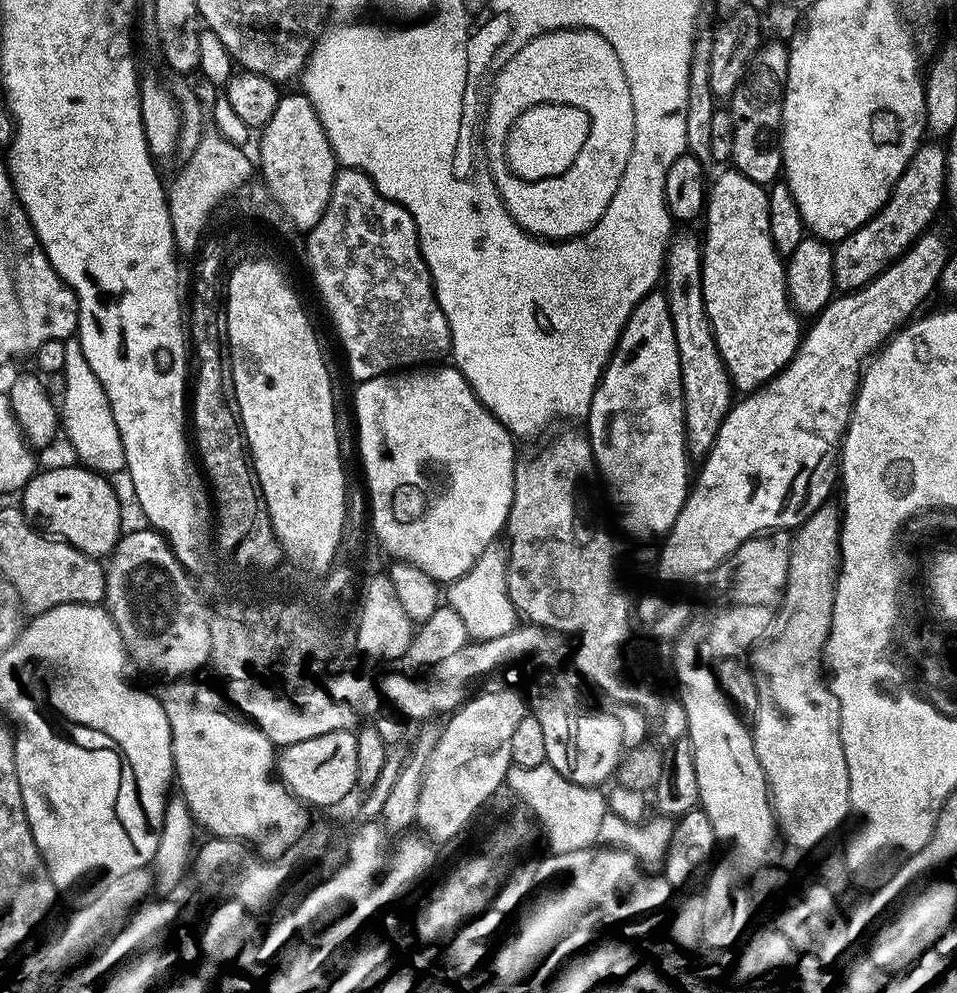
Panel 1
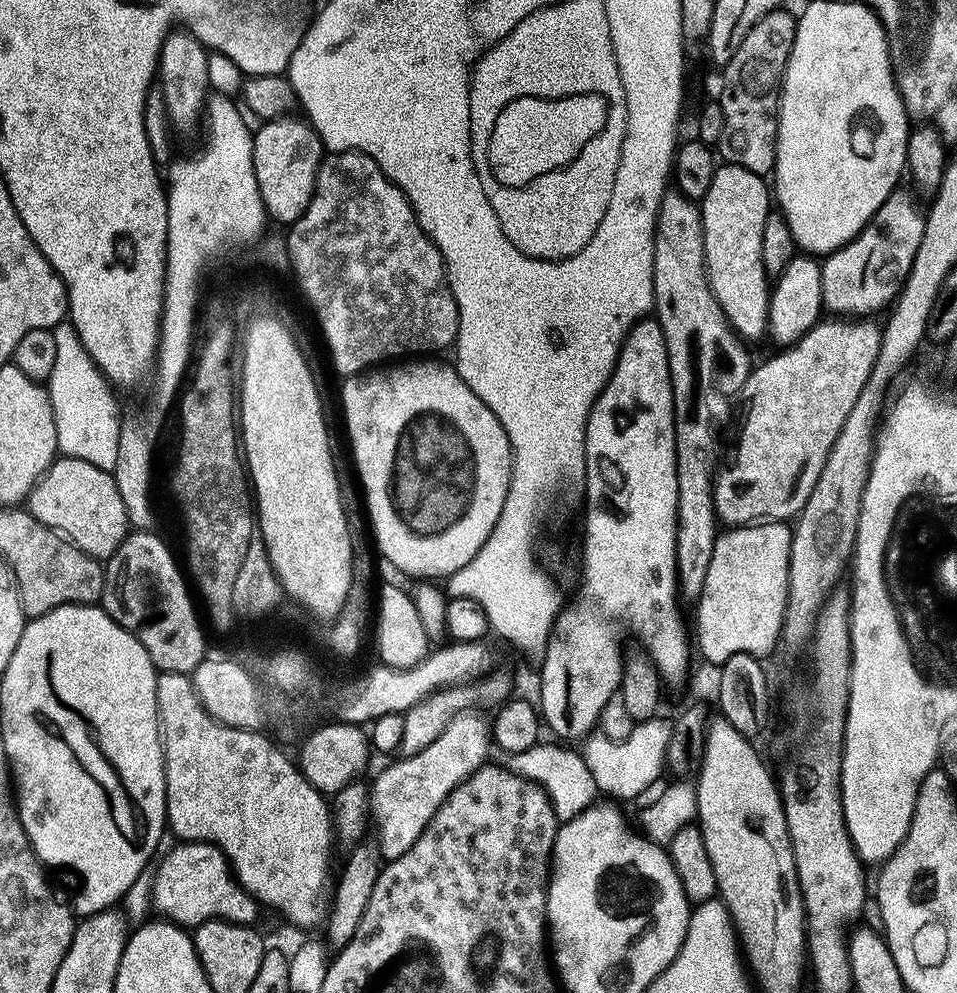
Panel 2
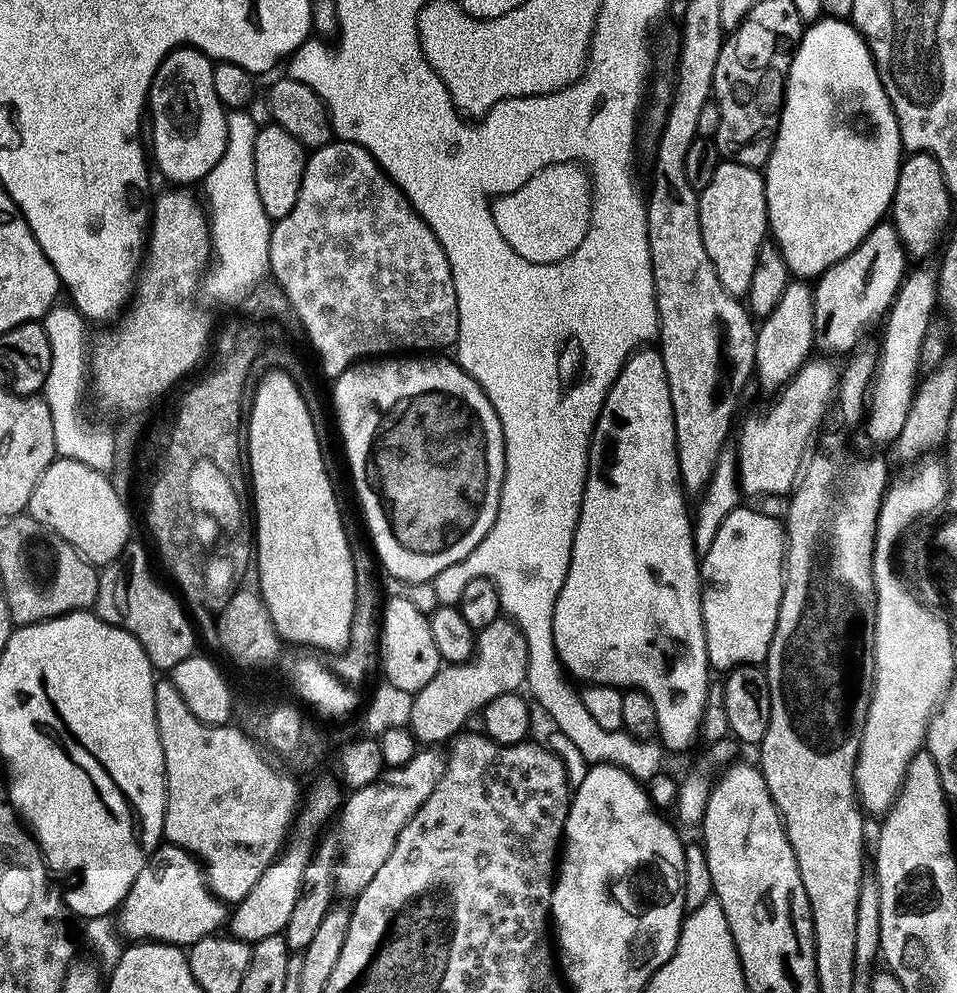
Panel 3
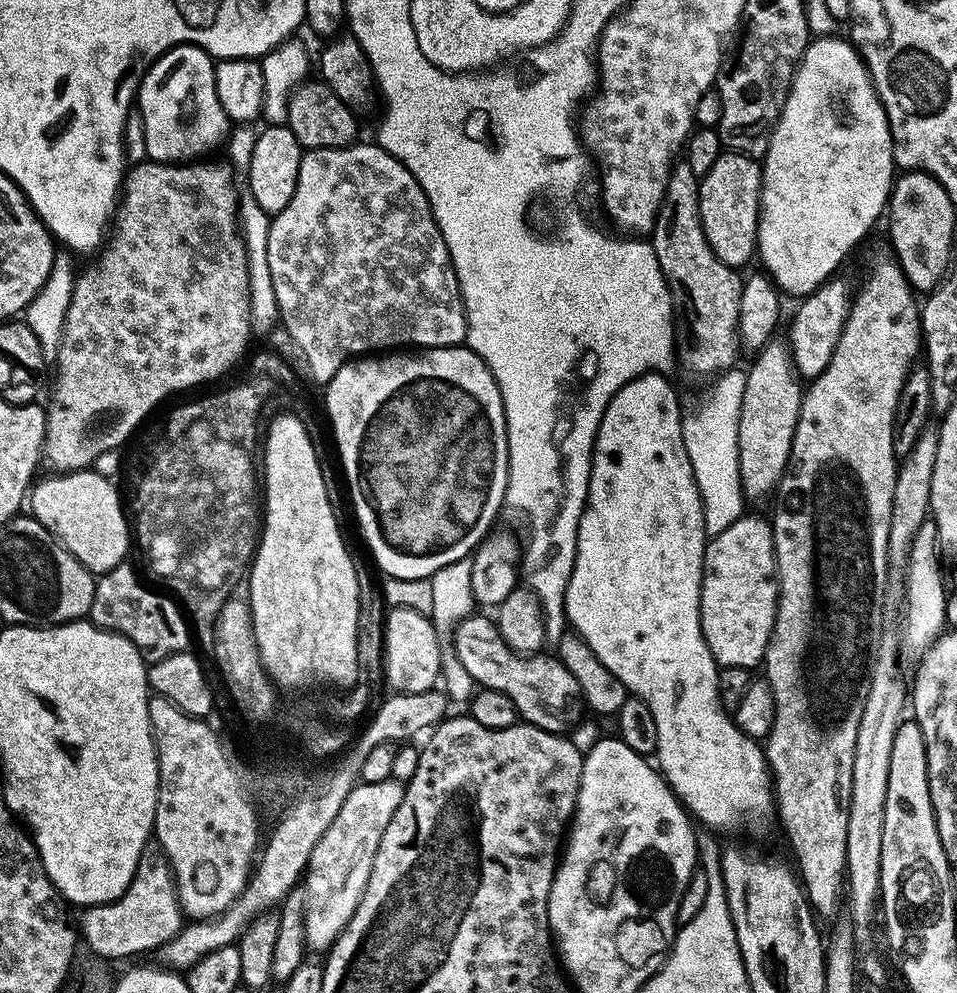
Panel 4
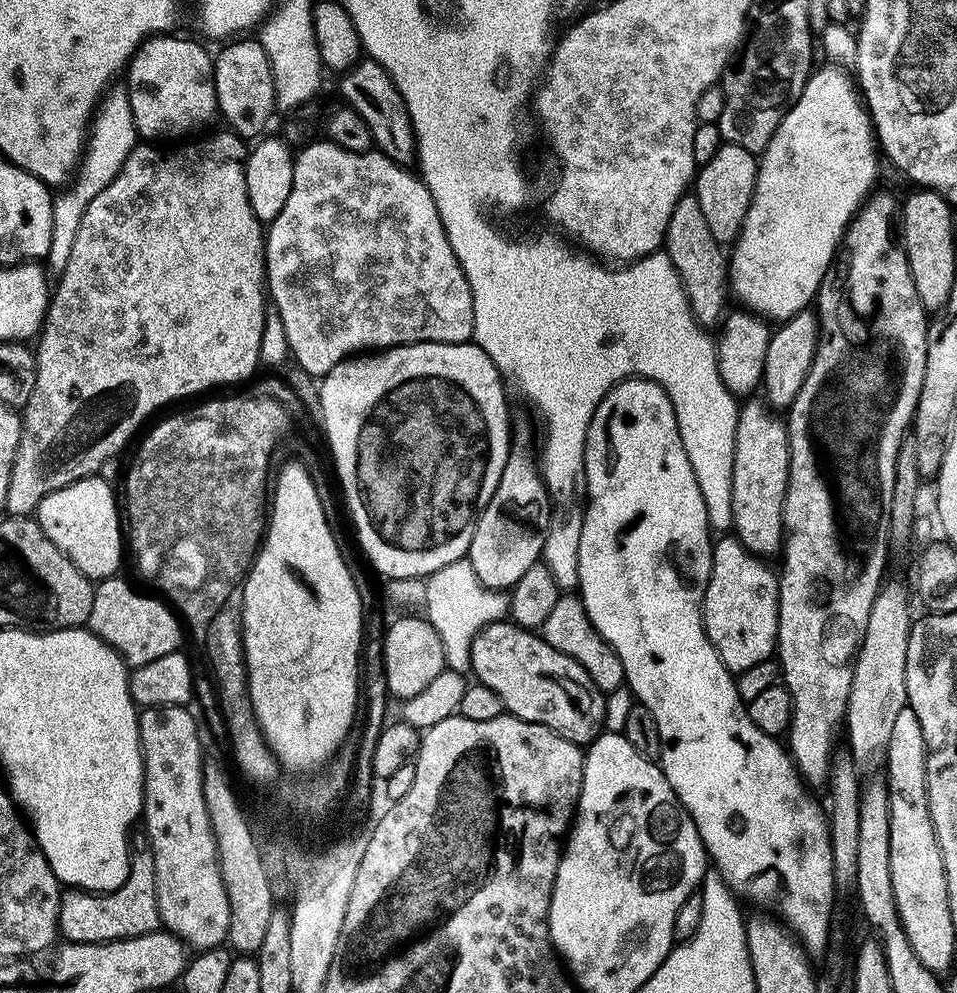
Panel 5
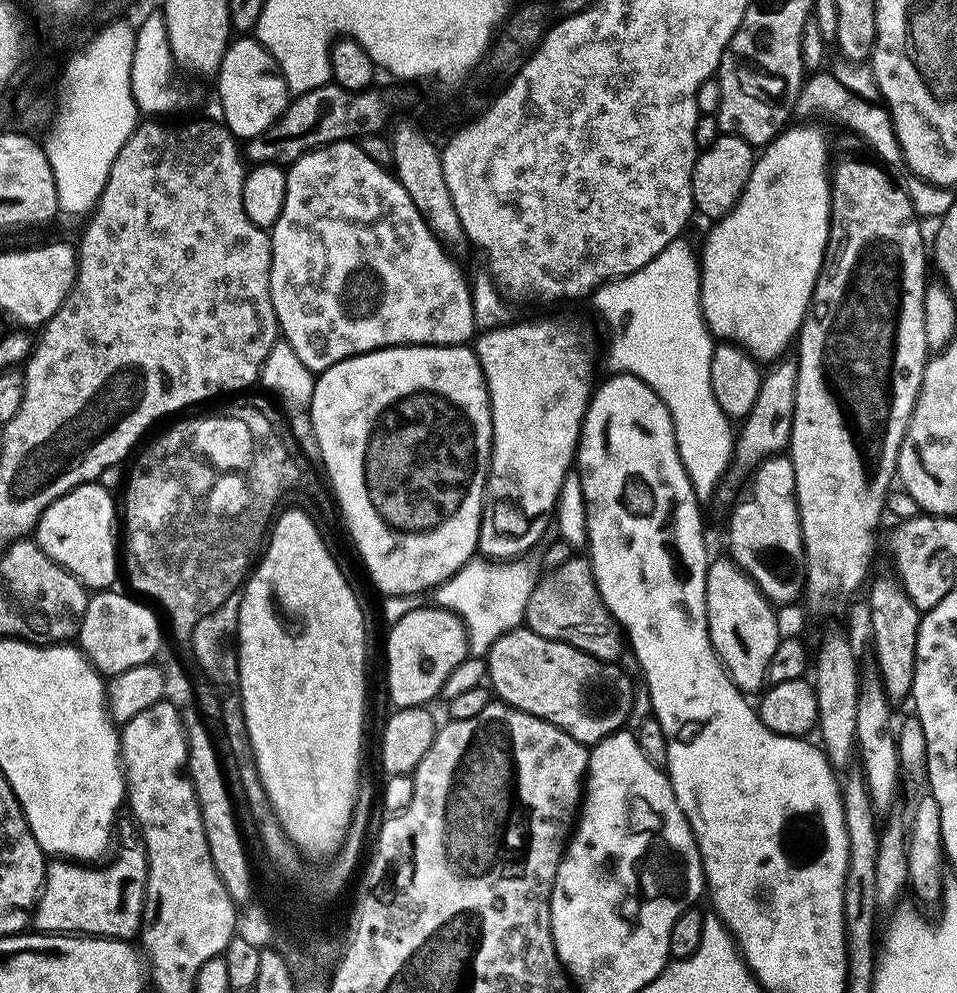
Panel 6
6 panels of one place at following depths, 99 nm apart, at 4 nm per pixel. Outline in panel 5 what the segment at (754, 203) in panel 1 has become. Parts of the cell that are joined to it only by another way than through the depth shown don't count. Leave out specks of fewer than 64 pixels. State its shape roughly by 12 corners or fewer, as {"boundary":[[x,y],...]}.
{"boundary":[[721,143],[694,194],[721,246],[740,235],[757,157]]}

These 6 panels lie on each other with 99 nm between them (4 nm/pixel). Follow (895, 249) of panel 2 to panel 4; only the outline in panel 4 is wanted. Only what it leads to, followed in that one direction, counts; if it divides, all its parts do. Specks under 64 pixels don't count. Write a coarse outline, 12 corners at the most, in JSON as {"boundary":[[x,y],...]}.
{"boundary":[[829,278],[803,297],[786,343],[797,373],[826,370],[854,296]]}

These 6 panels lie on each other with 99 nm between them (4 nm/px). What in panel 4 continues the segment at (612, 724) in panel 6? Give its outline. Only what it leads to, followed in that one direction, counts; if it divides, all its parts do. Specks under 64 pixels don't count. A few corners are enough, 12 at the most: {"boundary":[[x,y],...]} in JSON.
{"boundary":[[491,615],[451,629],[455,663],[525,724],[567,733],[580,687],[555,655],[517,655]]}

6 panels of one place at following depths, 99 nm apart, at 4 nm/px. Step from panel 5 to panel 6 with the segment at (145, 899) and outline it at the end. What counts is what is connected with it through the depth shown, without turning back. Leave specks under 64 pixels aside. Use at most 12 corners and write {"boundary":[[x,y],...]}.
{"boundary":[[119,829],[105,868],[56,858],[32,913],[40,934],[132,938],[148,852]]}

